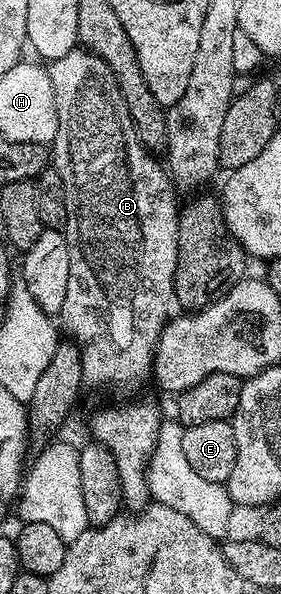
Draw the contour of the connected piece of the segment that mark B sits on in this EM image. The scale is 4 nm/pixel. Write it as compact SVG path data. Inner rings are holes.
M76 47L64 55L64 59L56 59L49 62L46 69L48 79L52 83L52 95L56 99L56 119L58 130L56 139L52 143L52 168L64 179L64 195L66 196L66 242L68 243L68 291L64 291L64 307L60 314L61 328L67 329L69 340L77 345L82 356L82 380L90 385L134 385L138 377L151 372L154 352L158 346L158 340L162 329L166 326L172 310L170 305L175 304L174 276L176 275L176 263L178 262L178 211L180 208L179 194L176 186L163 162L158 161L153 152L143 145L138 138L138 132L134 126L132 115L124 103L124 95L114 78L114 72L101 61L95 53L85 47Z

